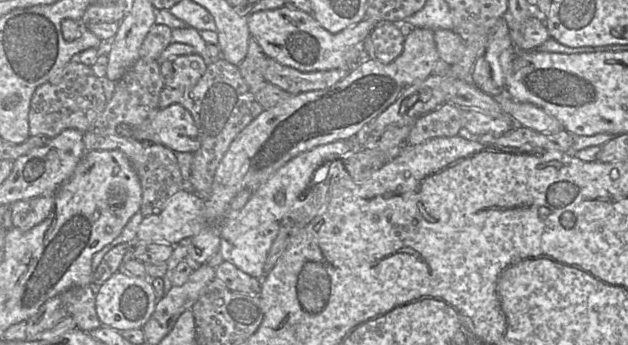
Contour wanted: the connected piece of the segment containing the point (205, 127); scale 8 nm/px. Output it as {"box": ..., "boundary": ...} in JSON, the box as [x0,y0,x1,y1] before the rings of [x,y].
{"box":[158,58,265,198],"boundary":[[[223,58],[209,65],[205,73],[192,86],[179,89],[165,87],[160,93],[158,108],[165,108],[172,104],[180,104],[186,108],[197,127],[200,146],[192,156],[188,185],[196,194],[206,198],[211,191],[217,167],[231,143],[265,109],[256,101],[238,65]]]}

